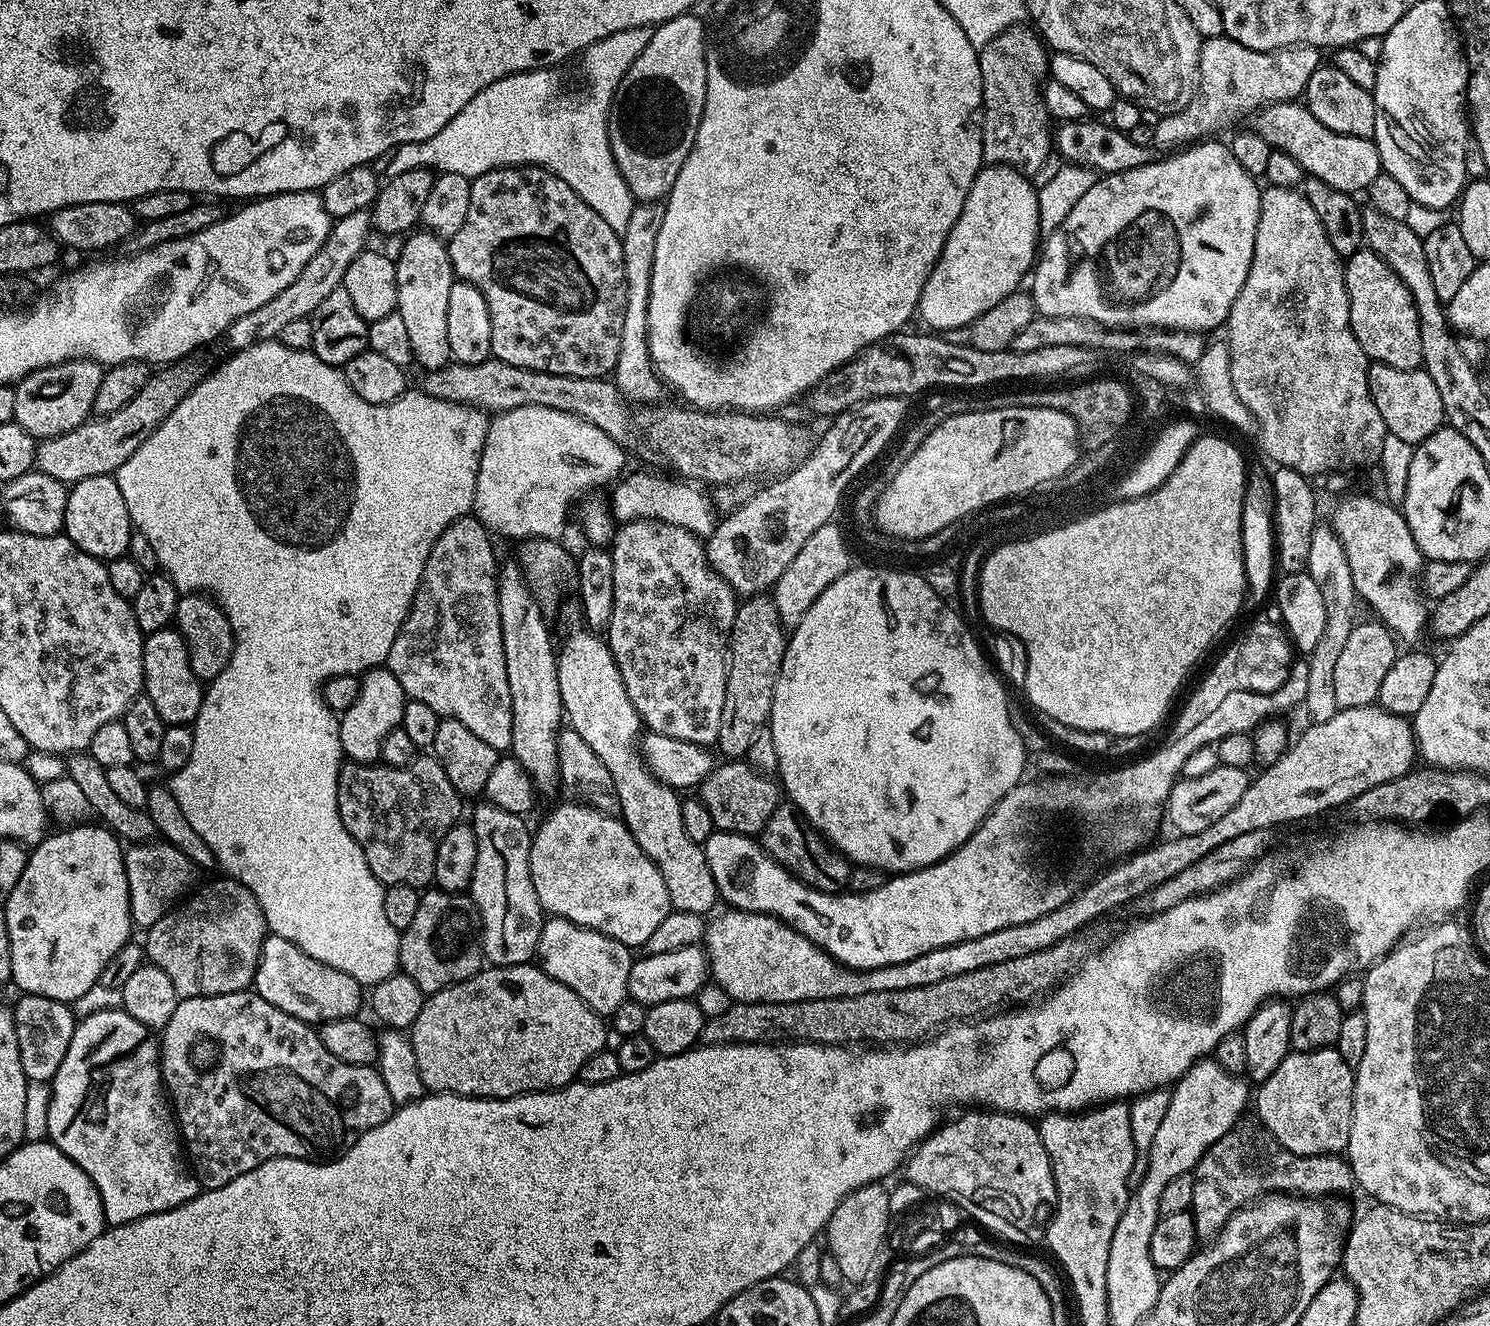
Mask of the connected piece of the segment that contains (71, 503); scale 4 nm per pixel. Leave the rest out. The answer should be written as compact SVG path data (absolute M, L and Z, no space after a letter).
M115 475L91 476L71 485L62 532L74 542L74 546L107 562L127 553L133 531L132 519L126 510L126 501L122 499L122 490L118 490Z

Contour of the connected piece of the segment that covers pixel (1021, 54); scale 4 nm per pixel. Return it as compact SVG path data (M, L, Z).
M1017 26L1005 29L984 47L979 49L980 69L982 70L982 98L984 107L980 129L982 130L982 146L984 159L989 165L1004 164L1016 172L1031 174L1037 170L1047 155L1053 152L1054 142L1050 137L1050 117L1044 109L1042 85L1049 75L1049 49L1031 27Z

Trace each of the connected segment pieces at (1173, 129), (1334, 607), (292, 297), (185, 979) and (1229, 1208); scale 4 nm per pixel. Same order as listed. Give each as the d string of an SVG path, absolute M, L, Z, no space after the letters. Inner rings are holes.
M1226 35L1204 40L1200 46L1198 91L1185 108L1162 116L1158 126L1152 129L1152 144L1157 149L1180 150L1193 142L1215 137L1215 132L1223 128L1231 129L1231 124L1242 119L1247 112L1255 114L1267 104L1299 101L1306 90L1306 82L1310 82L1310 74L1322 66L1320 56L1321 49L1307 46L1263 52L1250 50Z
M1317 523L1316 529L1310 534L1310 558L1306 571L1310 574L1310 578L1314 578L1322 594L1322 602L1326 602L1326 627L1322 629L1318 646L1314 646L1314 650L1306 656L1309 673L1302 711L1309 716L1307 718L1309 721L1326 722L1340 711L1338 701L1334 698L1334 669L1338 667L1338 657L1342 655L1346 641L1350 638L1350 630L1354 630L1358 622L1356 616L1358 597L1354 578L1350 574L1350 562L1346 562L1346 550L1342 550L1338 534L1327 523Z
M369 211L350 214L350 218L342 218L335 221L318 254L302 266L302 274L282 290L266 306L258 306L258 310L250 310L250 314L242 314L242 318L235 320L228 328L226 341L232 352L240 352L244 348L249 348L255 344L261 344L264 340L275 340L279 337L282 326L289 322L294 322L297 318L309 319L314 310L318 310L319 304L326 299L330 290L341 287L344 282L346 270L350 270L350 262L358 258L358 254L365 251L368 234L371 234L371 213Z
M224 878L208 884L205 888L197 887L183 902L176 905L154 926L146 929L146 938L142 943L147 959L164 971L170 978L174 990L181 1000L198 998L196 966L258 966L264 937L269 935L268 924L264 921L264 912L258 906L254 894L239 880Z
M1242 1118L1241 1120L1237 1122L1236 1125L1232 1127L1232 1129L1229 1130L1229 1132L1227 1132L1226 1134L1222 1134L1222 1138L1218 1138L1218 1142L1214 1142L1214 1146L1210 1146L1209 1148L1207 1148L1206 1151L1204 1152L1203 1158L1201 1158L1200 1161L1198 1161L1198 1163L1196 1164L1195 1169L1192 1172L1192 1177L1194 1178L1194 1198L1192 1199L1192 1206L1191 1206L1190 1211L1192 1213L1192 1217L1194 1218L1194 1226L1196 1227L1197 1237L1199 1237L1199 1239L1204 1242L1211 1241L1213 1238L1215 1238L1215 1236L1218 1233L1220 1233L1221 1230L1224 1229L1224 1223L1226 1223L1226 1221L1229 1220L1229 1218L1231 1218L1231 1216L1233 1216L1233 1214L1236 1211L1238 1211L1239 1208L1245 1207L1259 1200L1261 1196L1267 1196L1269 1194L1299 1194L1299 1195L1306 1196L1309 1198L1332 1198L1332 1197L1335 1197L1337 1194L1342 1194L1338 1192L1348 1192L1351 1190L1351 1188L1354 1188L1354 1181L1352 1178L1352 1167L1349 1166L1347 1159L1345 1159L1343 1155L1337 1154L1335 1156L1299 1156L1298 1154L1294 1154L1290 1150L1286 1150L1286 1146L1282 1146L1280 1143L1278 1143L1278 1141L1276 1141L1274 1137L1270 1135L1267 1132L1267 1130L1264 1129L1263 1124L1261 1124L1260 1121L1255 1118Z

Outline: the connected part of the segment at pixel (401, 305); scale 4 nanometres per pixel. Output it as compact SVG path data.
M416 230L407 237L395 257L398 274L396 311L402 314L410 338L412 359L424 370L445 368L452 360L450 337L446 331L446 310L454 279L447 243L427 230Z

